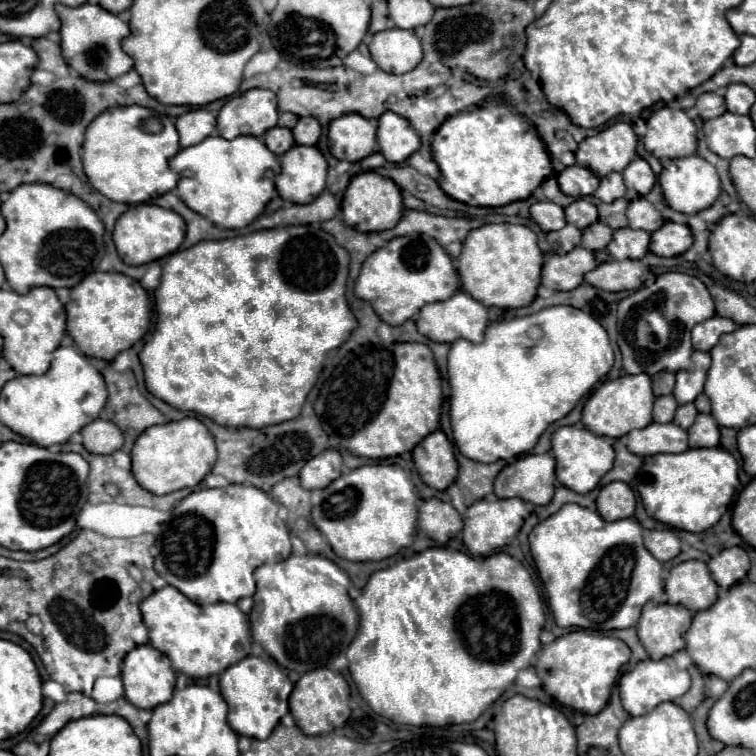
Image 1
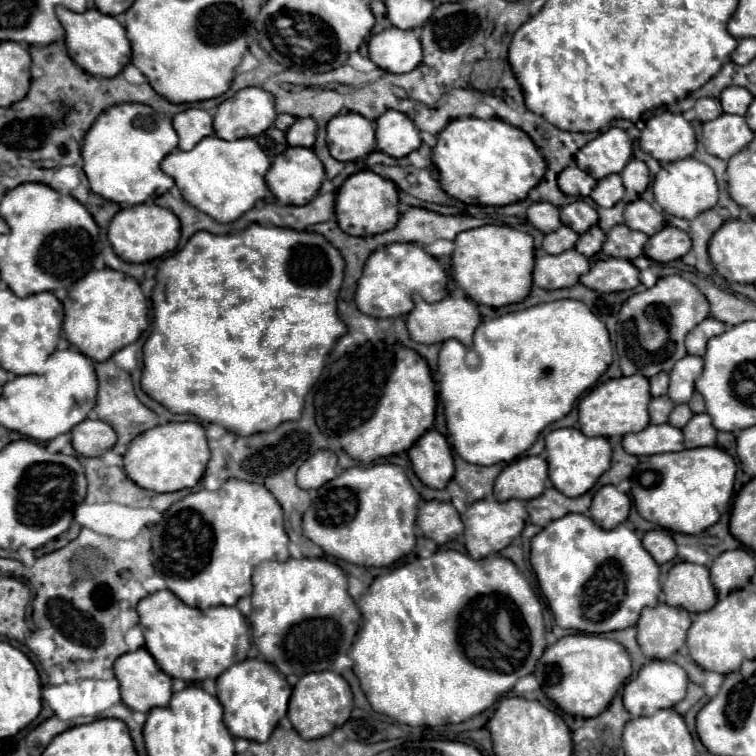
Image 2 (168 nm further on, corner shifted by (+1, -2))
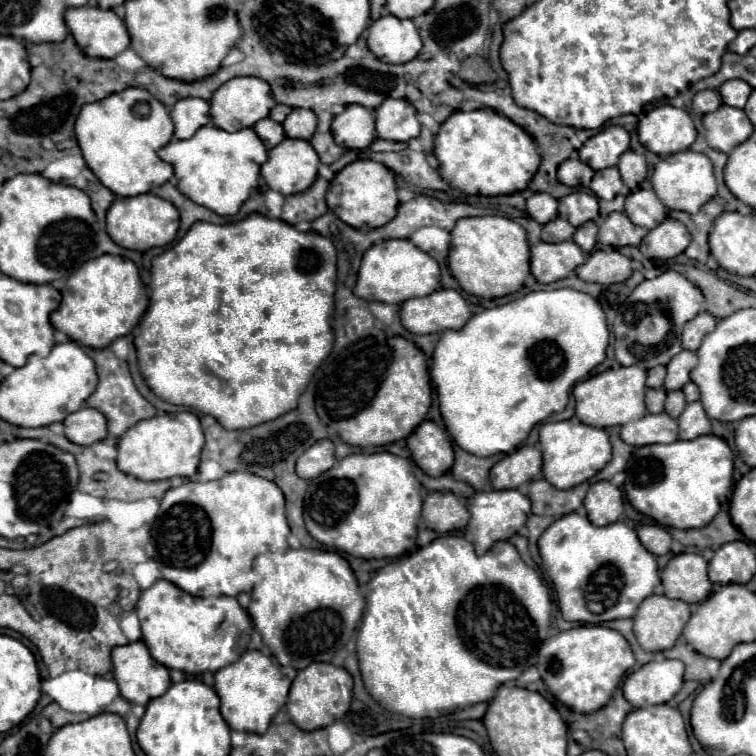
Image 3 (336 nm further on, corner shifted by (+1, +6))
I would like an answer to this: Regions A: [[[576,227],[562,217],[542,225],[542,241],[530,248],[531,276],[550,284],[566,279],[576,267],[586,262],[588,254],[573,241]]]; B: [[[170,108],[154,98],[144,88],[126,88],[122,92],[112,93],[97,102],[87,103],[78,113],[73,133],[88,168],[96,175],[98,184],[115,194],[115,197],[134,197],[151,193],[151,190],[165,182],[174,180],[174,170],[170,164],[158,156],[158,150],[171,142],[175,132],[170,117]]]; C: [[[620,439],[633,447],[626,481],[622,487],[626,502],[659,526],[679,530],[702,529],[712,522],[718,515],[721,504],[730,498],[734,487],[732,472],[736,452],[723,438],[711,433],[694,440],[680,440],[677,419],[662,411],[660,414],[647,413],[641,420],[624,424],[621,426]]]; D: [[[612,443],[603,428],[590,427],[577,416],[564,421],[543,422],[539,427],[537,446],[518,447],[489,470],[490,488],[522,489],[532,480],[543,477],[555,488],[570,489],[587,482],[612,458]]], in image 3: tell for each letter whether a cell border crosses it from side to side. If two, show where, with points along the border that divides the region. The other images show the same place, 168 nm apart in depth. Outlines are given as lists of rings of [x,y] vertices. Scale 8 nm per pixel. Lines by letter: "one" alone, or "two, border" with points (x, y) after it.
A: two, border (572, 239), (557, 242), (542, 241)
B: one
C: two, border (679, 439), (669, 443), (649, 443), (633, 447)
D: two, border (538, 445), (542, 456), (541, 469), (543, 476)

